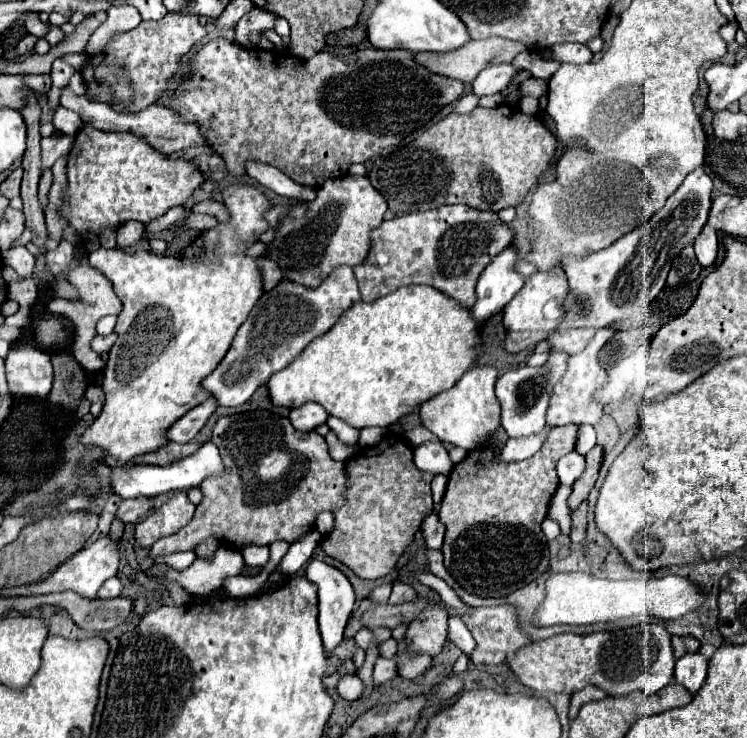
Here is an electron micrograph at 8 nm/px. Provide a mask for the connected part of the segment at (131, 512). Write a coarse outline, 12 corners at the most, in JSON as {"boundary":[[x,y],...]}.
{"boundary":[[122,500],[116,518],[124,524],[144,518],[152,500]]}

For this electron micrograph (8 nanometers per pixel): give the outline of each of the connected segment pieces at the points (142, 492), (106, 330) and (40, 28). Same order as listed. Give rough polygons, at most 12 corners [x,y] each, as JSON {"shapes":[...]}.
{"shapes":[[[206,442],[174,468],[94,472],[122,498],[156,498],[200,488],[224,474],[218,446]],[[102,316],[96,324],[98,334],[110,334],[116,316]],[[26,16],[26,30],[34,36],[46,36],[50,24],[42,24],[40,18]]]}

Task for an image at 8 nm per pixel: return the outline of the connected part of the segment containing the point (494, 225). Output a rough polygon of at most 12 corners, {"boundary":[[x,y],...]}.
{"boundary":[[494,212],[384,220],[354,266],[364,302],[426,282],[470,310],[510,246]]}

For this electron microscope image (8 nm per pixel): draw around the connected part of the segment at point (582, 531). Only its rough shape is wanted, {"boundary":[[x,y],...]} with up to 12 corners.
{"boundary":[[586,502],[572,512],[570,540],[586,536]]}

